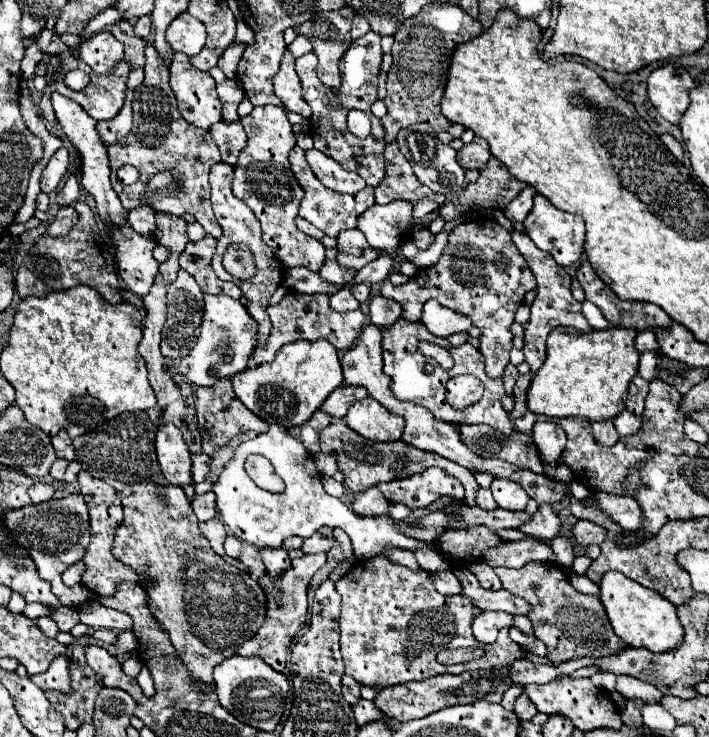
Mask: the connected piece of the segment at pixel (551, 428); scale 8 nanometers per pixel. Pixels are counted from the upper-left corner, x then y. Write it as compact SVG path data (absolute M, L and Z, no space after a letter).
M552 420L536 422L534 424L534 444L538 444L540 458L544 462L546 474L552 478L556 470L556 458L560 458L560 452L566 446L566 432Z

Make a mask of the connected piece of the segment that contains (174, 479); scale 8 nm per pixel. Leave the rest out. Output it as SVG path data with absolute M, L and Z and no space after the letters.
M164 424L158 428L156 454L158 454L162 474L168 478L168 482L178 486L192 484L190 452L182 438L182 432L174 424Z

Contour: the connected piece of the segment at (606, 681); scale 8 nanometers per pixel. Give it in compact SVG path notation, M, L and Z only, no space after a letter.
M598 672L598 674L590 676L590 680L592 680L598 688L604 688L604 690L608 690L608 692L612 692L614 686L616 686L616 676L614 676L612 672Z

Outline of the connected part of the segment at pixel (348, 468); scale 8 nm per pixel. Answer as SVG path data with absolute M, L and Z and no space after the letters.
M342 420L332 422L328 428L324 428L320 432L320 448L324 454L334 454L340 472L344 474L344 482L352 492L364 492L380 482L390 482L390 480L398 480L404 476L412 476L418 474L430 466L438 466L442 470L446 470L448 474L456 477L465 489L465 503L468 506L474 506L474 494L478 490L478 484L474 480L474 474L458 464L452 464L450 460L444 460L442 456L436 456L432 452L424 452L418 448L412 448L408 444L404 444L402 440L398 442L370 442L366 438L362 438L360 434L356 434L352 428L348 428Z

